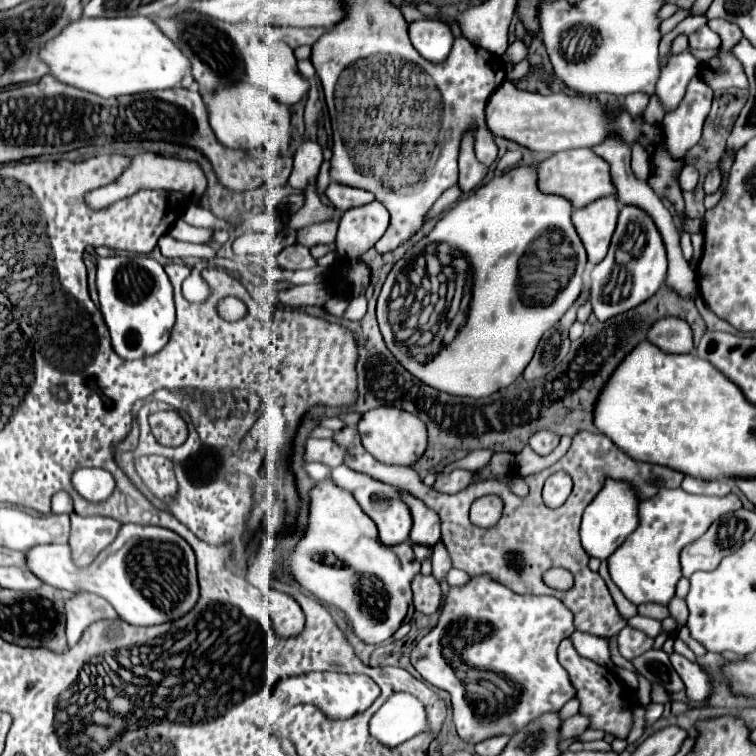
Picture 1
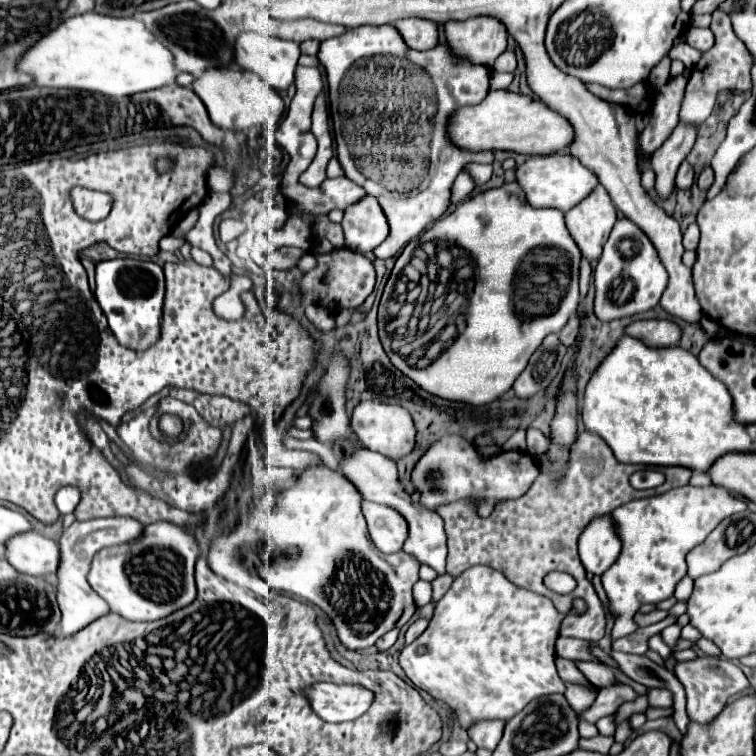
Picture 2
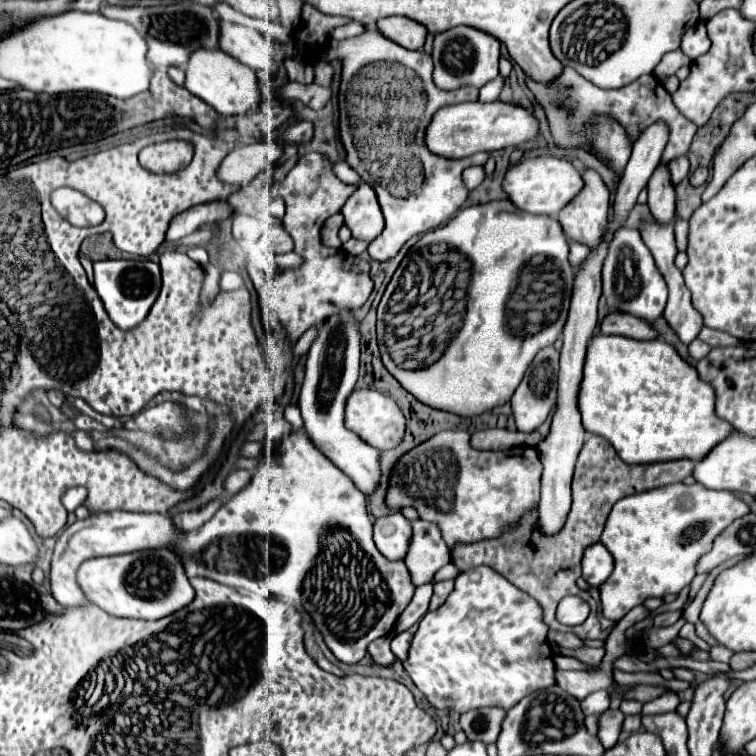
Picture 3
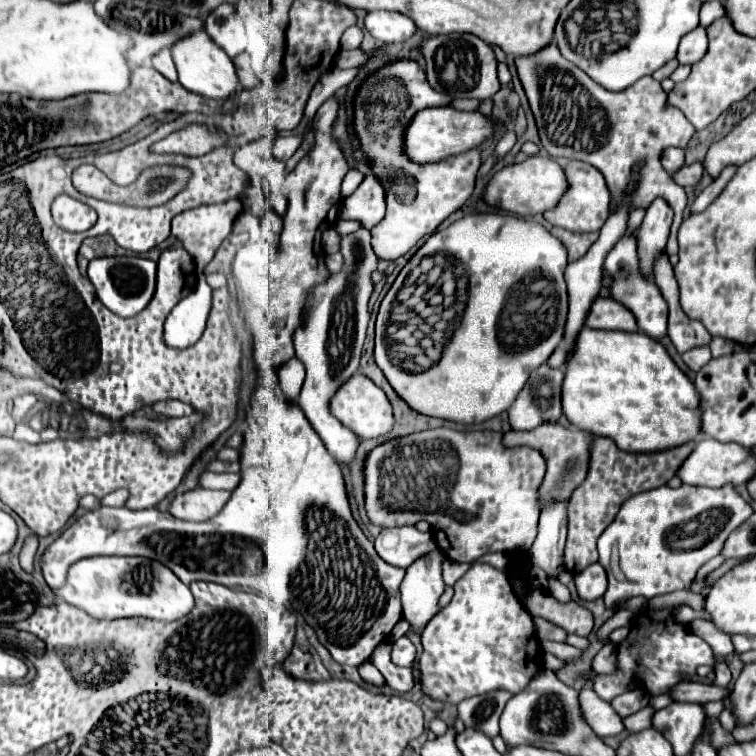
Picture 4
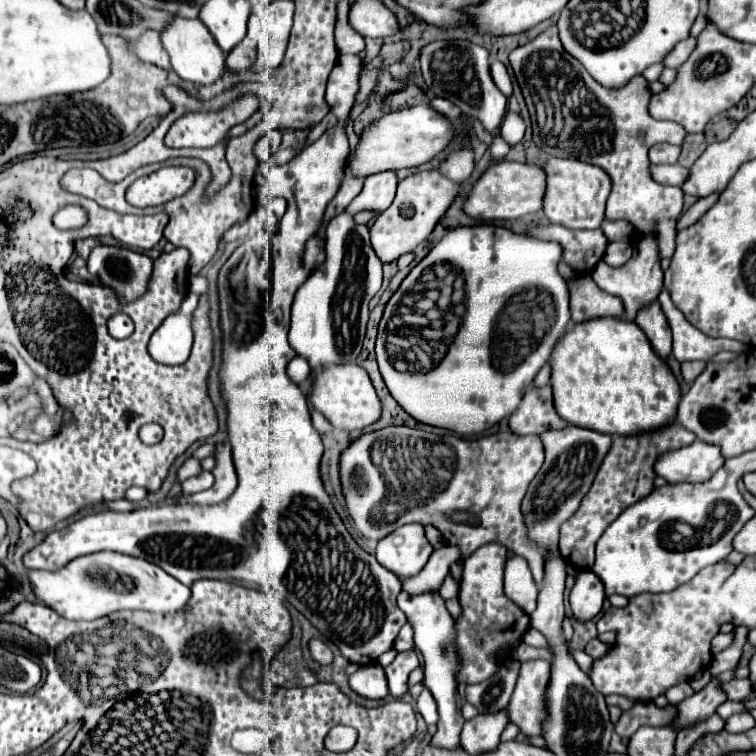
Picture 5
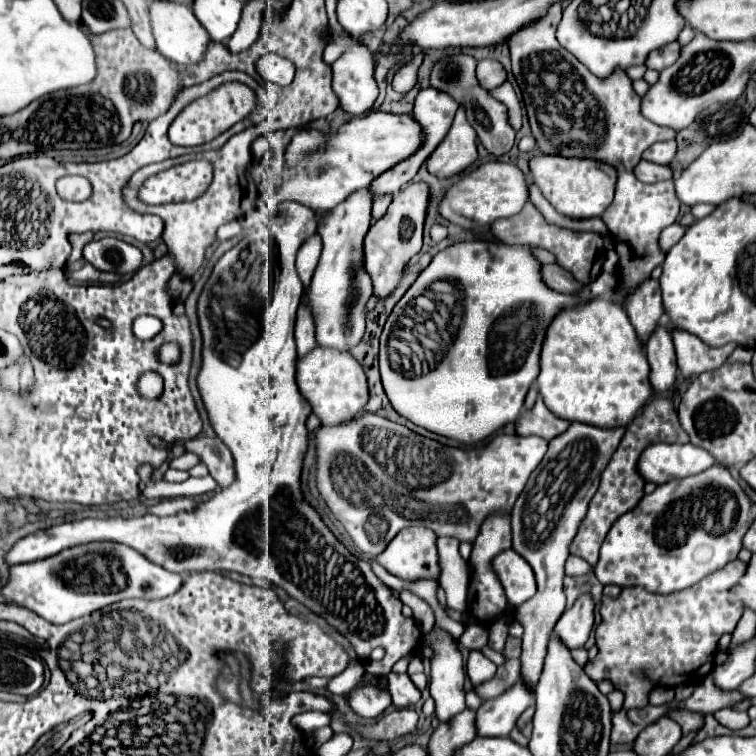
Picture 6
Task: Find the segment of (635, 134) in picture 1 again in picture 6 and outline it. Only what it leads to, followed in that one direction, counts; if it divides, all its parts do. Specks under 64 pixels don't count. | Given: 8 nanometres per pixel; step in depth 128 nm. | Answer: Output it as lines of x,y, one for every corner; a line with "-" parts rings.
378,110
360,118
354,116
328,134
316,128
302,128
286,146
286,166
276,196
278,200
304,204
316,214
328,212
346,200
348,194
368,186
376,176
412,156
422,142
424,134
420,126
412,122
410,114
386,114

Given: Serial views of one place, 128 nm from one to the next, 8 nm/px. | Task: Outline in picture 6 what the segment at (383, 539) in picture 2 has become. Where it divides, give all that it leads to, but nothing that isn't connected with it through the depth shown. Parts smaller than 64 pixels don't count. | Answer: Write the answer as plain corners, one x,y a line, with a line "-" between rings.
412,526
398,532
392,544
376,560
402,580
440,578
436,534
424,526

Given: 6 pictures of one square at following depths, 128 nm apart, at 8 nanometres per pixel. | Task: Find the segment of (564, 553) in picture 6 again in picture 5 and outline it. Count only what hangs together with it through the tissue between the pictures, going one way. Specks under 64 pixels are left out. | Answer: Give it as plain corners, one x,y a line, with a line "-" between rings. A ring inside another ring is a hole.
566,426
562,430
548,430
540,434
540,438
544,442
546,460
540,472
530,482
528,492
522,500
522,516
528,538
538,546
542,560
546,562
552,554
558,552
560,526
570,520
580,508
582,498
590,490
594,476
612,446
612,436
580,426
-
544,658
528,660
520,668
516,690
508,704
512,724
520,726
526,736
540,736
540,722
544,718
544,692
548,686
550,662

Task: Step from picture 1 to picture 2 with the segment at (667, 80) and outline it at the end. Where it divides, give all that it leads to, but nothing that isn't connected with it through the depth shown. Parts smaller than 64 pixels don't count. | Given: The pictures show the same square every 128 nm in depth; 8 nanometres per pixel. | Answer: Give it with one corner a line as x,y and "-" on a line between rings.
678,76
676,80
666,82
666,86
658,88
652,118
646,124
646,128
640,132
640,146
638,146
638,168
640,164
648,162
652,154
668,140
676,124
680,122
678,110
680,110
680,100
684,96
684,76

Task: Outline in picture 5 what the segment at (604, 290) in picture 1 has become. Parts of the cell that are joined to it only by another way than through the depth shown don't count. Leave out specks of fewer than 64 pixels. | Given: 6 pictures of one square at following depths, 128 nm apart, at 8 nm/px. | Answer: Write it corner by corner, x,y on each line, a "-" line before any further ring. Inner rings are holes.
610,242
608,248
606,248
606,254
604,254
604,262
608,266
620,266
620,264
626,264
632,256
632,244
628,242
-
656,302
652,308
644,308
644,312
636,316
636,324
642,328
642,332
650,340
654,352
662,360
668,360
668,356
672,354
672,334
660,304

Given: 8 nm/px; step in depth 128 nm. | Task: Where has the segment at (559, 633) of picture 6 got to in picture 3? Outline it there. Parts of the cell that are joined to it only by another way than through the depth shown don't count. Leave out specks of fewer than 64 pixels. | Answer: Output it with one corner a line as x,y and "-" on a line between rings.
600,542
588,548
588,552
584,552
582,578
588,582
588,586
600,588
612,574
612,568
614,568
614,560

